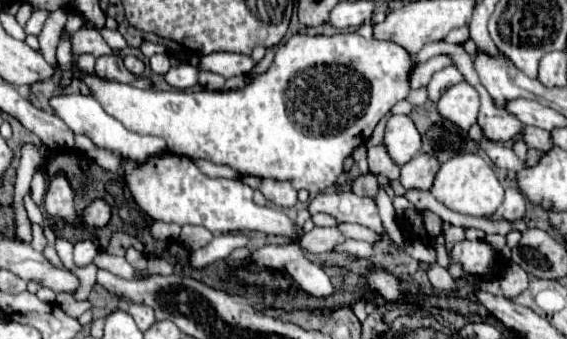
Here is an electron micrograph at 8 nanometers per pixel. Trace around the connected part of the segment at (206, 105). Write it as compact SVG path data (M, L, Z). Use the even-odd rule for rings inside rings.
M337 33L337 35L293 35L285 45L281 45L277 49L277 55L275 55L275 61L273 65L267 69L267 73L251 79L241 91L143 91L143 89L135 89L131 85L123 85L123 83L117 83L117 81L111 81L111 79L105 79L105 77L99 77L97 73L85 73L77 67L77 59L73 59L73 77L79 79L89 91L91 91L91 97L99 101L99 105L111 115L115 117L117 121L121 121L129 131L135 131L139 135L157 135L157 137L165 137L167 141L167 149L171 153L177 153L177 155L185 155L185 157L191 157L191 159L205 159L205 161L213 161L213 163L223 163L223 165L229 165L233 167L237 173L241 175L255 175L255 177L261 177L261 179L277 179L277 181L289 181L293 183L293 187L299 191L299 189L307 189L311 195L317 195L321 191L325 191L329 185L333 185L337 181L337 177L343 173L343 161L345 157L349 157L353 153L353 149L361 143L365 143L375 125L381 121L381 117L385 117L389 113L389 109L399 101L399 99L405 99L407 93L409 93L409 73L411 73L411 55L401 49L397 43L393 41L379 41L379 39L363 39L361 35L357 33Z

